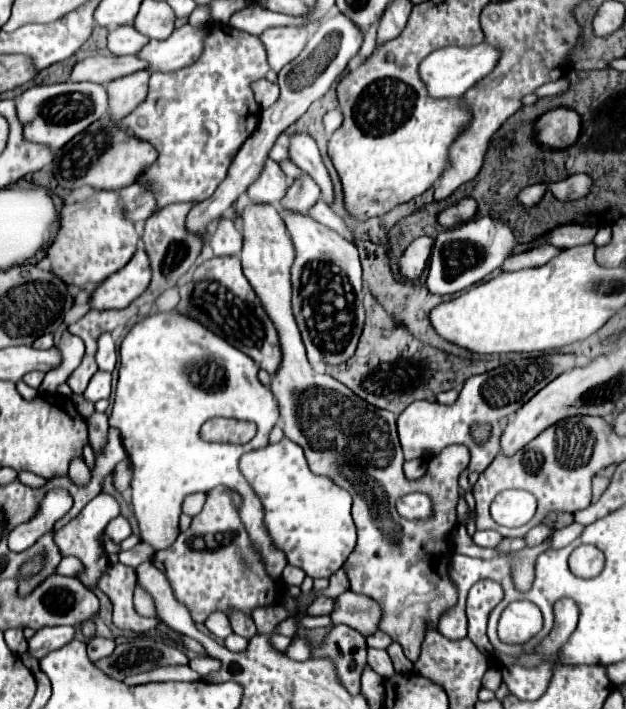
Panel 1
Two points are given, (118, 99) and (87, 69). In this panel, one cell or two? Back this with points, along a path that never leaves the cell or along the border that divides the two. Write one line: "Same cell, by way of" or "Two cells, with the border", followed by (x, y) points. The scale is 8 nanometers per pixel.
Two cells, with the border (106, 87), (115, 79), (120, 79), (137, 71), (148, 70)

